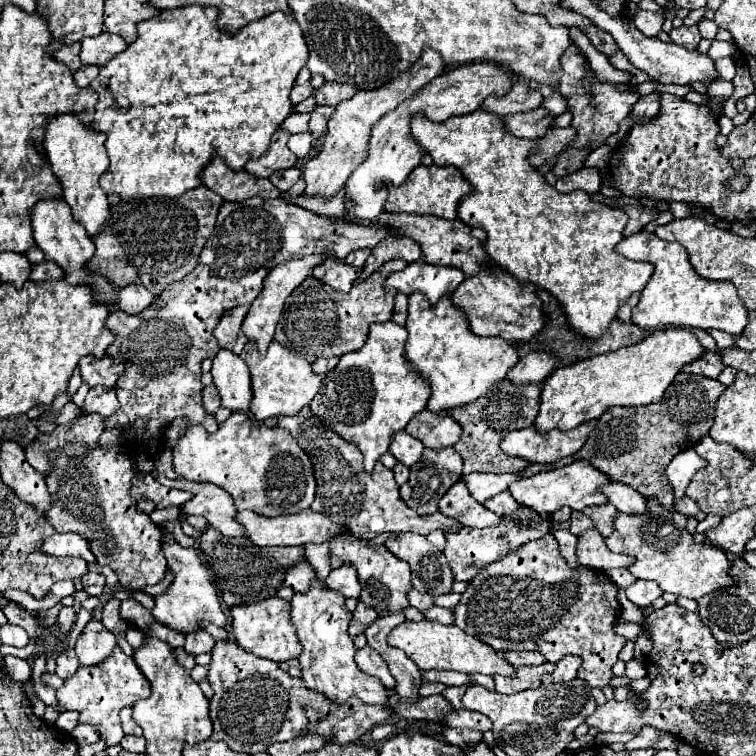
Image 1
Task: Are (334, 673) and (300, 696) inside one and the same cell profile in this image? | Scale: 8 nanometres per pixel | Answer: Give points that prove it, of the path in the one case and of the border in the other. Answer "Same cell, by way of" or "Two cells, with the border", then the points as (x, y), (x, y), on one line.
Two cells, with the border (300, 677), (308, 689), (318, 690), (318, 693), (323, 693), (333, 702), (343, 703), (352, 697), (358, 698), (358, 701), (362, 702)

